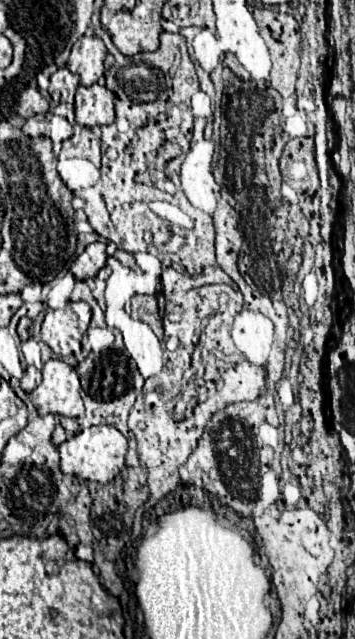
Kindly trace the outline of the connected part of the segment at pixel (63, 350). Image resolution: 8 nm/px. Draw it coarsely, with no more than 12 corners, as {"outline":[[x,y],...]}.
{"outline":[[86,302],[48,310],[42,340],[70,356],[90,322]]}

